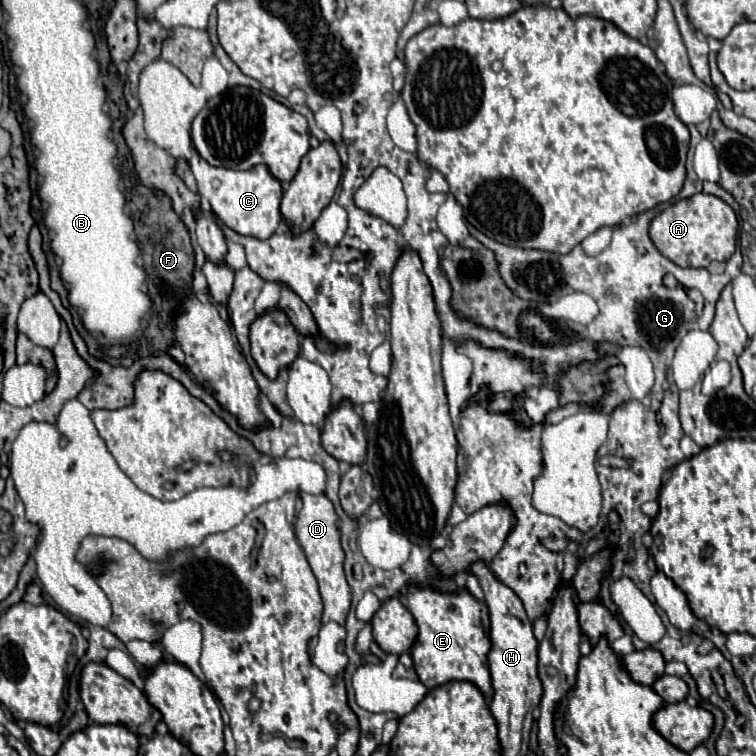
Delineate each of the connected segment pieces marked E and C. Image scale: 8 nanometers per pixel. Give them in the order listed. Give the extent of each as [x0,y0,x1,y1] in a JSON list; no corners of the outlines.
[[407,587,493,697],[189,153,283,239]]

